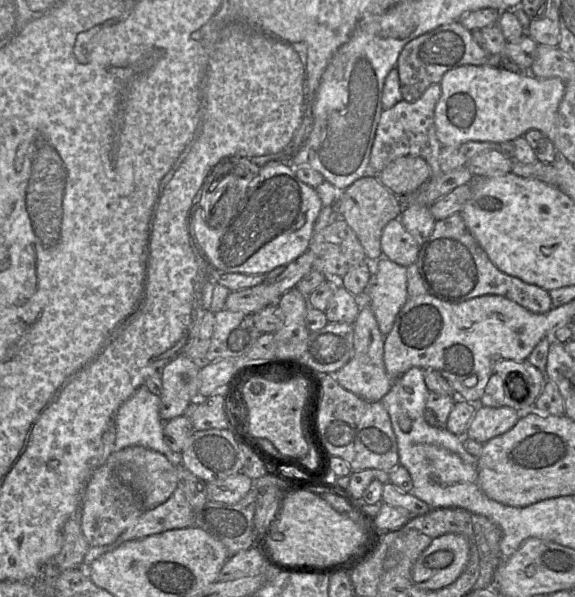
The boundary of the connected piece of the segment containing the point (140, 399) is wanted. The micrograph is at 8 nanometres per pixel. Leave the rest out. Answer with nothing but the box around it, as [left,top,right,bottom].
[114,386,180,466]

